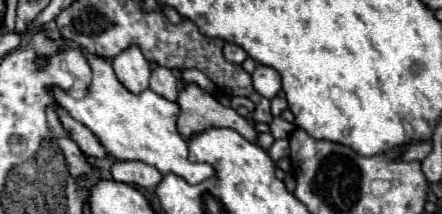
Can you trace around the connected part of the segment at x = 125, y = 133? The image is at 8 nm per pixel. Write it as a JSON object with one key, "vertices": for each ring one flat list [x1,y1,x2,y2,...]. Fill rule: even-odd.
{"vertices":[[87,54,87,60,93,70,93,82,87,98,73,100,63,90,53,90,55,100,65,108,75,120,85,124,117,160,139,160,149,166,155,166,161,174,177,174,189,184,199,184,215,176,211,164,195,164,189,160,187,140,177,132,177,102,169,102,157,96,153,90,141,94,129,92,115,76,113,66,99,56]]}

